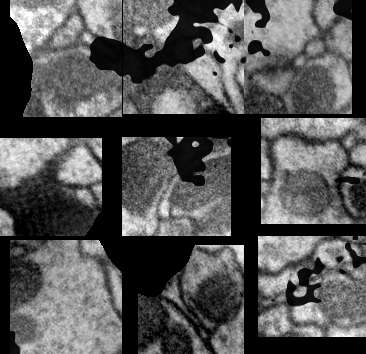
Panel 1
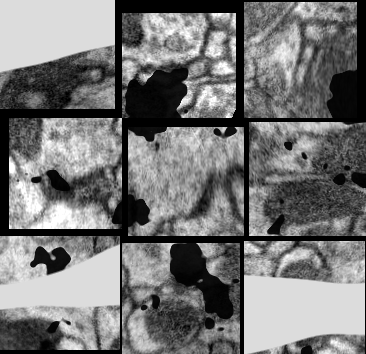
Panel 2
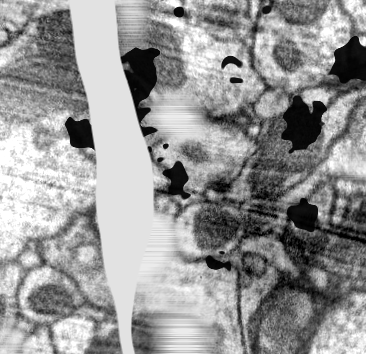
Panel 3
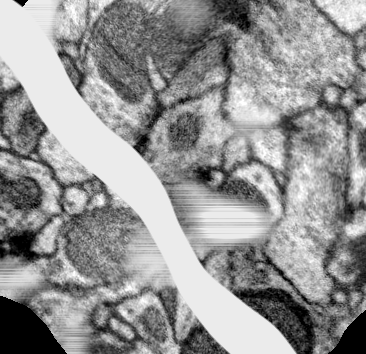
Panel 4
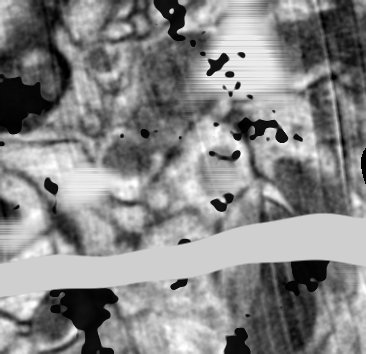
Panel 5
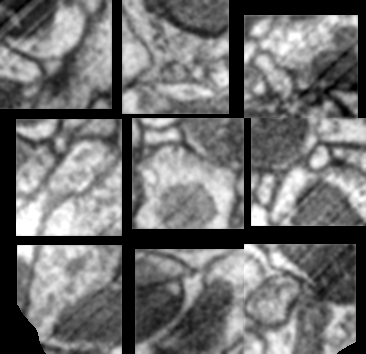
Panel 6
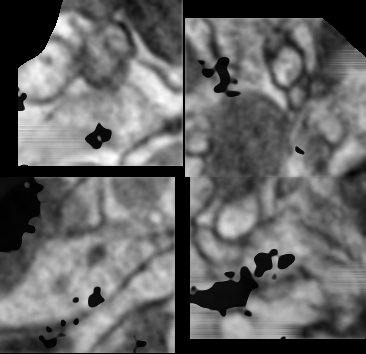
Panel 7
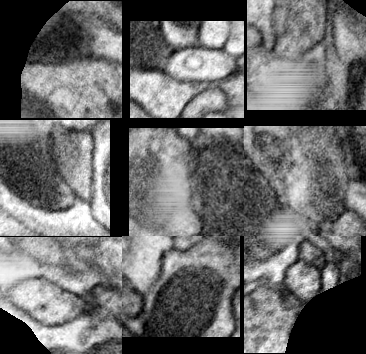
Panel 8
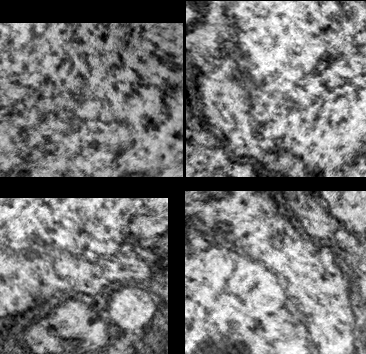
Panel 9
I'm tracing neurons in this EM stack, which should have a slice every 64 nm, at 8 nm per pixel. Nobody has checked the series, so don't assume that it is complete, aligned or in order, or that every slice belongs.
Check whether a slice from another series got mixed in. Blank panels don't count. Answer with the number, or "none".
9

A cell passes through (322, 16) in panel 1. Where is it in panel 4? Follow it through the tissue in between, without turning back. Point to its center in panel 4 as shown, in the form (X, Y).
(283, 46)

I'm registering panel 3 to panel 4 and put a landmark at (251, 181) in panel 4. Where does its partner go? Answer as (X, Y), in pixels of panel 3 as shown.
(195, 223)

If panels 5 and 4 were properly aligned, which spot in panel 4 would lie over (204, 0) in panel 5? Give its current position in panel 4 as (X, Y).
(49, 285)

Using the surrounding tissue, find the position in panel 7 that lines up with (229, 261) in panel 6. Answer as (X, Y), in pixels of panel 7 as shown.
(142, 132)

